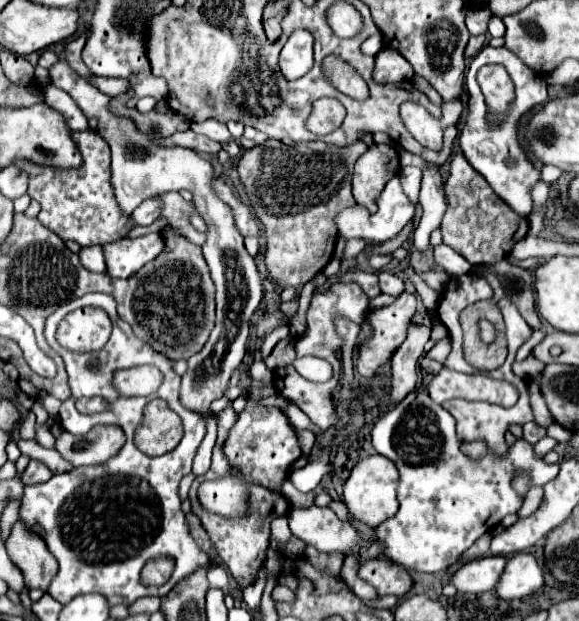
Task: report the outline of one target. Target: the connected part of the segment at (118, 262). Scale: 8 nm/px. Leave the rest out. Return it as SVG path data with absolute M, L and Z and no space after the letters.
M149 233L135 239L119 239L103 245L107 273L113 279L127 279L163 251L163 235Z

